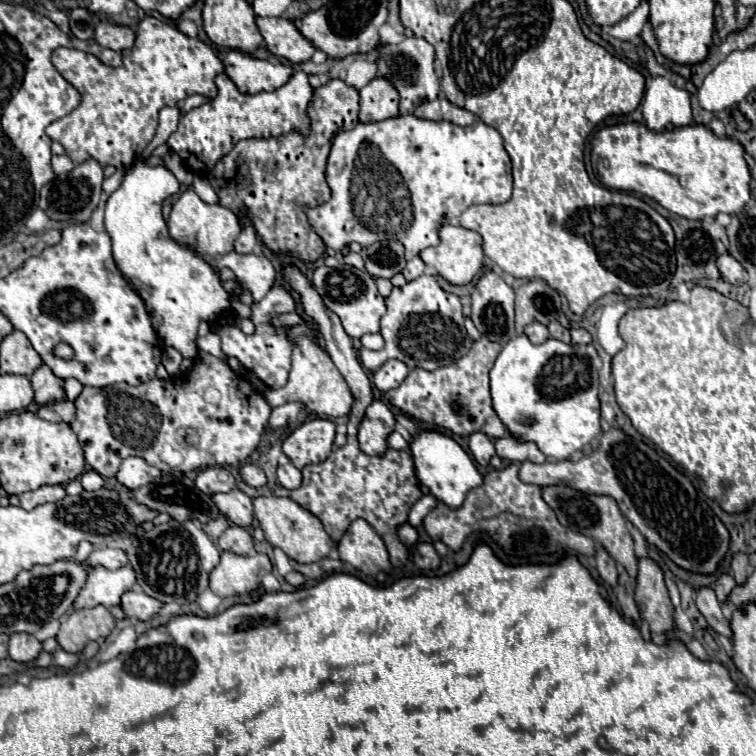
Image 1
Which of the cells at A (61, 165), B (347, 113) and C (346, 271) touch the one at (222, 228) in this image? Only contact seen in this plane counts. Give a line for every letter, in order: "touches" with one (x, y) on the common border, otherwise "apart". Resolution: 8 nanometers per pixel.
A: apart
B: touches (233, 212)
C: apart

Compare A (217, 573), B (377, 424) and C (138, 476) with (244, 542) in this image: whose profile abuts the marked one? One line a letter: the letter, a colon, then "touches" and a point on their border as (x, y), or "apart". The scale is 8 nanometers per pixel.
A: touches (236, 552)
B: apart
C: apart

